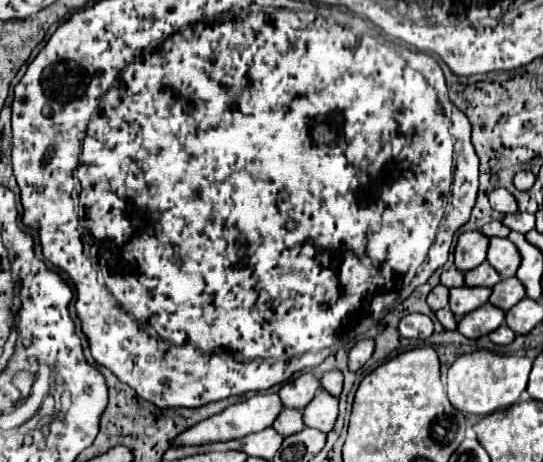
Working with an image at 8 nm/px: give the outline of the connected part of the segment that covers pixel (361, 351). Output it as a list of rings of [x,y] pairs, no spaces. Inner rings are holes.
[[[365,339],[365,341],[357,341],[347,355],[347,367],[349,371],[357,371],[361,369],[361,365],[373,355],[373,341]]]

